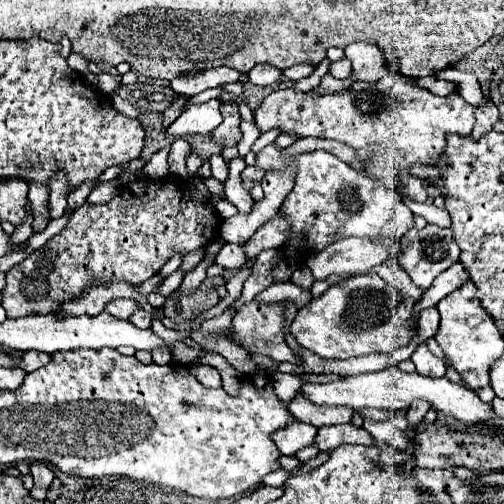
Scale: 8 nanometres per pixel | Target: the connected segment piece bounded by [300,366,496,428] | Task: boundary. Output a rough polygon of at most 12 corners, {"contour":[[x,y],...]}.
{"contour":[[398,366],[304,384],[326,406],[408,408],[414,400],[464,424],[494,418],[478,394],[446,376]]}

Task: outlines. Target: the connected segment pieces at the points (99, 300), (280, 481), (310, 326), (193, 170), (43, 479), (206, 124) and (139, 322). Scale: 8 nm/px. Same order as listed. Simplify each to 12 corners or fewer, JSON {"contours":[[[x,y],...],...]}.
{"contours":[[[132,284],[90,288],[76,300],[64,302],[60,316],[96,316],[114,298],[132,298],[139,305],[146,296]],[[288,470],[268,474],[264,478],[266,486],[284,486],[290,476]],[[370,272],[298,310],[292,336],[322,358],[410,342],[412,298]],[[196,152],[186,158],[190,178],[200,178],[202,160]],[[32,464],[34,484],[48,488],[54,480],[54,470],[48,464]],[[220,100],[184,110],[168,134],[210,134],[222,120]],[[136,308],[130,322],[148,328],[152,318],[146,310]]]}

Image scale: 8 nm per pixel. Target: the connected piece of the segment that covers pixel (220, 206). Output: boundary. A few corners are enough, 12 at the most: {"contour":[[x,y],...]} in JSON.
{"contour":[[226,198],[216,202],[216,212],[222,218],[238,214],[232,202]]}

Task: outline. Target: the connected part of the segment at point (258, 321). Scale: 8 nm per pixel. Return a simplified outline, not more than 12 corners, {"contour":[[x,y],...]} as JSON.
{"contour":[[248,302],[232,320],[252,354],[296,362],[282,338],[284,306]]}

